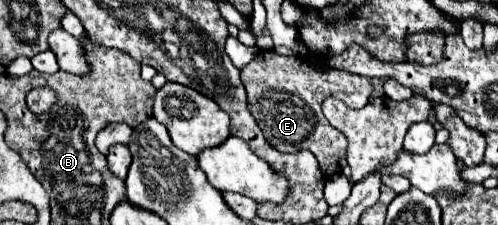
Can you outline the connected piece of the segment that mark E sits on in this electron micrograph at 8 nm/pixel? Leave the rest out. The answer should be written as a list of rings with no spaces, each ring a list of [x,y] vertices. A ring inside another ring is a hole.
[[[270,49],[258,51],[242,69],[240,79],[246,87],[250,113],[274,149],[282,153],[298,153],[306,149],[314,153],[324,175],[342,171],[346,165],[348,141],[342,133],[336,133],[336,129],[330,127],[320,105],[326,97],[338,97],[348,107],[364,107],[372,95],[372,81],[368,77],[350,75],[338,69],[314,69],[304,57],[284,57]]]

